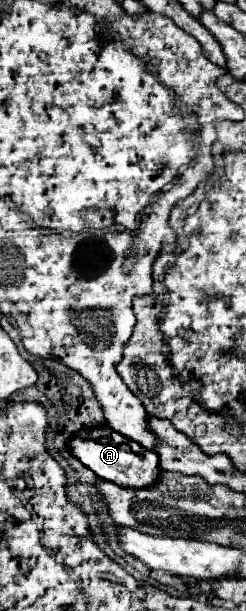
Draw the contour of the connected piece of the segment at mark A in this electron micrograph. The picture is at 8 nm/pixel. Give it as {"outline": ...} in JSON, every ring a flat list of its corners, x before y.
{"outline":[[95,427,89,431,81,431,73,439,69,439,67,445,69,445,71,453,83,465,87,465,97,477,111,481,115,485,121,485,121,487,143,489,143,487,153,485,161,475,159,457,155,451,149,451,149,449,143,449,141,445,135,445,135,441,127,441,127,437,115,433,109,427]]}

